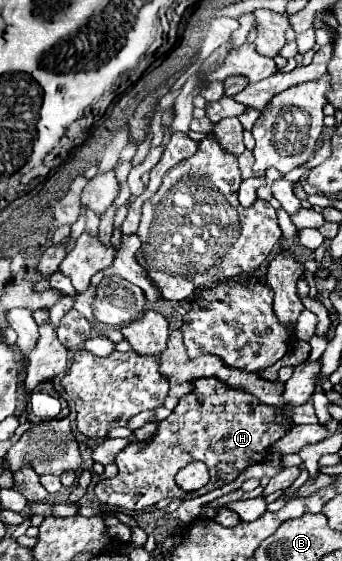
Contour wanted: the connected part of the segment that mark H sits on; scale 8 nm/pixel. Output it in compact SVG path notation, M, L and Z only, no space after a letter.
M200 378L196 390L190 396L180 398L174 412L158 424L158 432L152 440L132 440L130 448L124 448L116 456L118 474L96 484L96 500L140 512L162 498L186 498L174 478L178 470L194 458L206 462L210 470L210 482L196 492L197 496L206 494L236 480L248 466L264 462L268 448L288 430L290 428L278 428L278 424L274 424L274 406L254 400L248 392L226 388L218 380Z

